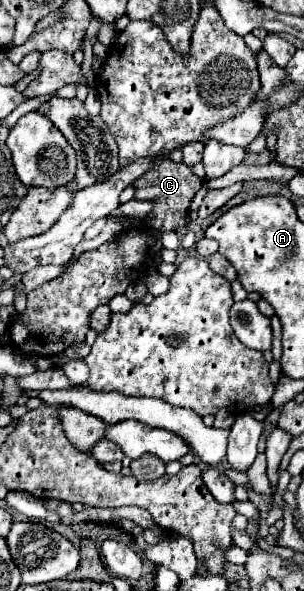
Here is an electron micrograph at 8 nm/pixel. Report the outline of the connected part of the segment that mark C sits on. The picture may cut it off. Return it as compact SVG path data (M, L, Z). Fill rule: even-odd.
M163 160L159 162L155 168L151 168L147 174L143 174L143 178L135 180L133 182L137 192L135 192L135 198L139 200L153 200L155 202L155 208L153 212L145 218L147 224L159 232L165 232L165 230L177 230L183 226L183 218L187 216L187 210L189 210L189 204L193 200L193 196L197 194L197 190L203 186L203 180L197 178L189 166L185 164L177 164L173 160Z

